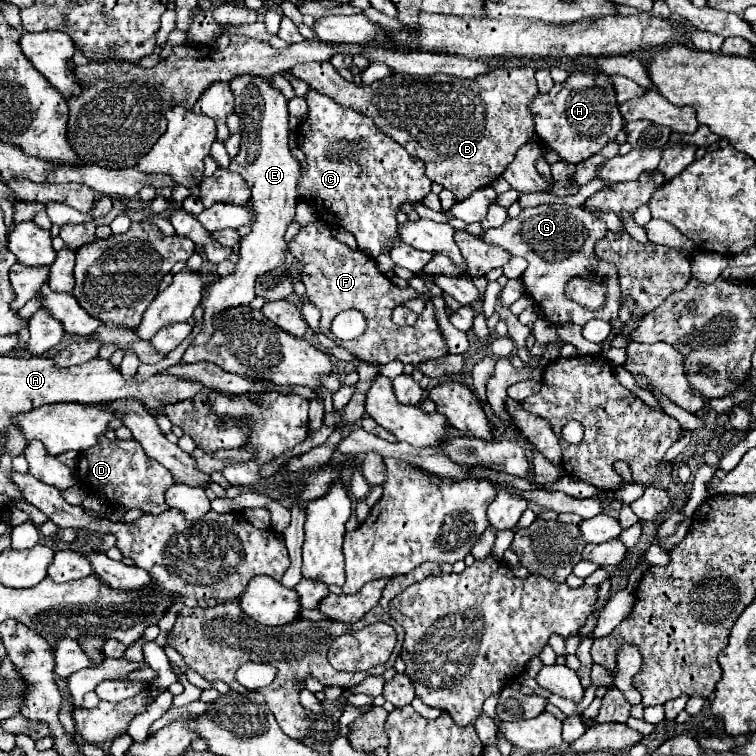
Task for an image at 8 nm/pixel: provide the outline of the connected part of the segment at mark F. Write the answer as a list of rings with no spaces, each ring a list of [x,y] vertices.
[[[314,220],[300,228],[300,232],[288,242],[290,254],[296,258],[300,268],[300,280],[306,286],[304,298],[320,310],[320,332],[328,338],[336,340],[330,332],[330,324],[342,310],[358,310],[366,318],[366,332],[356,340],[336,340],[342,348],[346,348],[352,356],[368,364],[388,364],[392,360],[400,360],[402,364],[412,364],[414,368],[428,360],[438,360],[448,354],[446,340],[438,328],[434,318],[432,302],[426,302],[422,314],[418,316],[416,324],[410,328],[398,328],[392,322],[392,310],[396,306],[404,306],[406,300],[420,298],[416,290],[402,290],[394,286],[378,268],[372,256],[364,254],[362,250],[352,250],[340,240],[332,236],[332,228],[322,222]]]

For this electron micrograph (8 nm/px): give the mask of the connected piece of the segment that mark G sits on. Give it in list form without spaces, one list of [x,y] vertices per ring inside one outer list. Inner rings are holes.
[[[542,204],[536,208],[522,210],[522,214],[518,218],[508,220],[500,228],[486,230],[484,240],[488,244],[502,246],[512,256],[522,256],[528,260],[528,267],[521,279],[526,286],[528,296],[532,296],[536,306],[540,306],[540,310],[544,312],[544,318],[548,322],[552,322],[552,324],[569,322],[584,326],[592,319],[610,322],[610,320],[618,318],[618,310],[620,310],[620,288],[618,288],[620,284],[616,280],[616,270],[608,262],[604,262],[604,266],[610,276],[608,276],[608,284],[606,284],[608,286],[606,300],[600,310],[592,312],[592,310],[580,306],[578,302],[568,300],[568,296],[564,292],[564,286],[570,278],[584,278],[584,268],[588,264],[600,264],[596,260],[596,256],[592,256],[592,248],[594,248],[596,240],[600,240],[600,236],[604,236],[606,230],[608,230],[606,224],[584,208],[574,208],[574,206],[564,206],[564,204]]]

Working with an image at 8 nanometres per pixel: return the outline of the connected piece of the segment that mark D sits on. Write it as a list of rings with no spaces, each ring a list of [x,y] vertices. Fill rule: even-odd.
[[[104,434],[98,444],[84,450],[78,458],[78,480],[90,492],[104,496],[108,504],[120,508],[138,508],[142,514],[162,514],[168,510],[164,492],[174,484],[173,476],[160,463],[151,460],[136,440],[108,440]]]

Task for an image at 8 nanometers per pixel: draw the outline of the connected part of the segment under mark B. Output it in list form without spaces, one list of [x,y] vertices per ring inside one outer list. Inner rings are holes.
[[[310,62],[292,68],[292,76],[316,92],[328,94],[336,104],[372,118],[380,132],[420,158],[426,164],[428,178],[450,190],[456,202],[500,178],[518,148],[534,134],[528,106],[538,94],[538,86],[532,68],[498,68],[492,76],[480,76],[478,80],[446,74],[430,78],[392,74],[372,86],[356,86],[344,80],[332,64]]]

